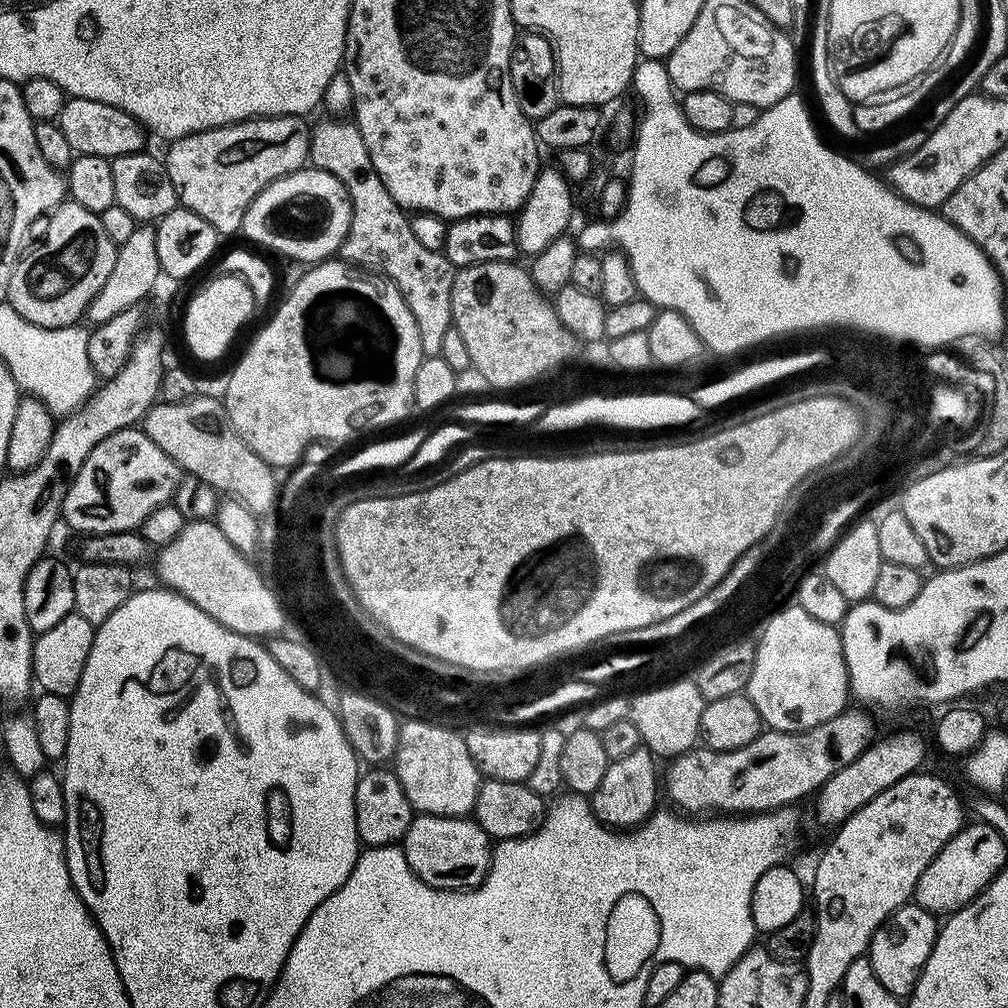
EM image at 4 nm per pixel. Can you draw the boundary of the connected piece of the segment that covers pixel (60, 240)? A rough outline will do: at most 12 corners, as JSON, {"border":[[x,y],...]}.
{"border":[[65,202],[16,263],[7,303],[71,328],[117,245],[99,215]]}

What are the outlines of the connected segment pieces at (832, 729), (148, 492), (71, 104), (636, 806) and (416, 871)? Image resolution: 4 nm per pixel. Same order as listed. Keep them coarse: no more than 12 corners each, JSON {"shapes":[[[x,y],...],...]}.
{"shapes":[[[859,707],[675,757],[684,814],[775,812],[873,743]],[[143,427],[90,450],[63,523],[137,531],[175,497],[179,466]],[[69,97],[56,123],[75,155],[141,152],[146,130],[121,108]],[[656,758],[609,761],[592,812],[631,830],[657,811]],[[413,815],[402,847],[435,888],[477,888],[493,841],[472,818]]]}

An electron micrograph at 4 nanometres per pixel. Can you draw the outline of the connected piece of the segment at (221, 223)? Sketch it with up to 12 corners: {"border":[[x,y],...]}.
{"border":[[304,116],[173,140],[176,199],[239,233],[266,186],[309,163]]}

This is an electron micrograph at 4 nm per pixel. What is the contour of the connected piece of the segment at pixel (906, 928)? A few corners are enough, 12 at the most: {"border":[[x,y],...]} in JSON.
{"border":[[915,902],[890,913],[866,955],[890,994],[912,995],[938,931]]}

